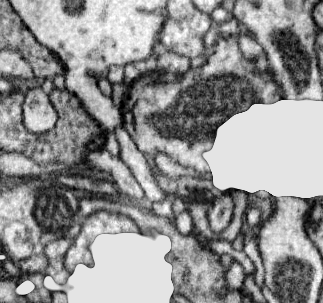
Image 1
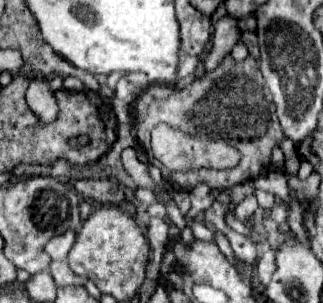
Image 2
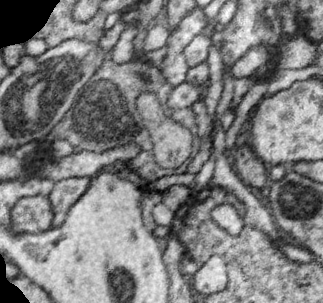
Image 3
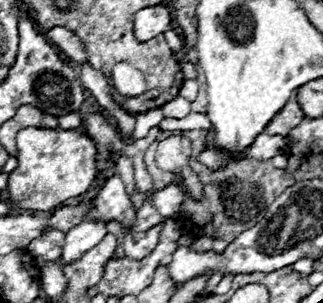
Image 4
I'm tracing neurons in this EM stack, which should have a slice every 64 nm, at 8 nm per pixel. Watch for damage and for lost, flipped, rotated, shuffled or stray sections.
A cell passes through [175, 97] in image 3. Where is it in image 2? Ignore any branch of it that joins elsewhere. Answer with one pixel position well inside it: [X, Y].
[202, 196]

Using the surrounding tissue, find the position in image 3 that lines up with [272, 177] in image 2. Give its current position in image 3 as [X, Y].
[136, 45]

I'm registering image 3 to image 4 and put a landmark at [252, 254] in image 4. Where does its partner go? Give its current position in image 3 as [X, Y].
[84, 54]

